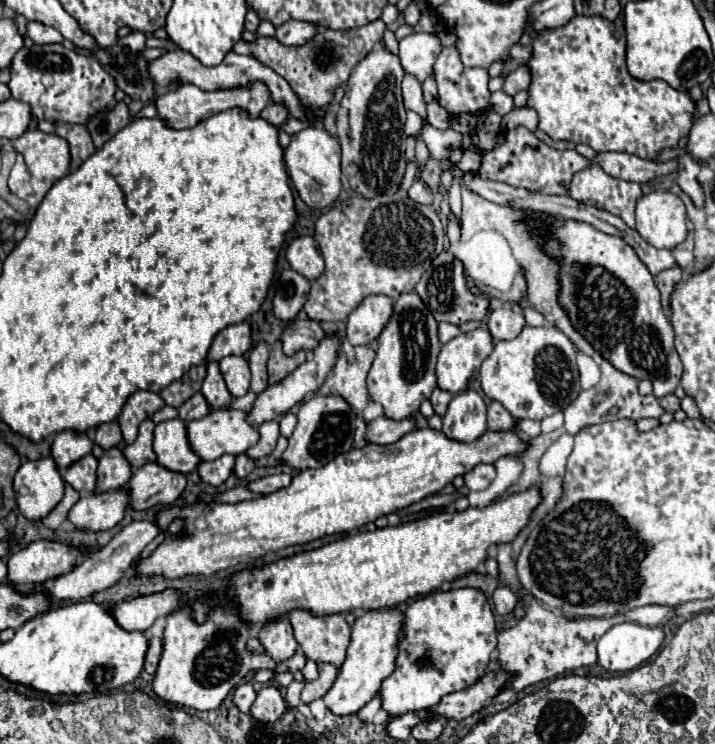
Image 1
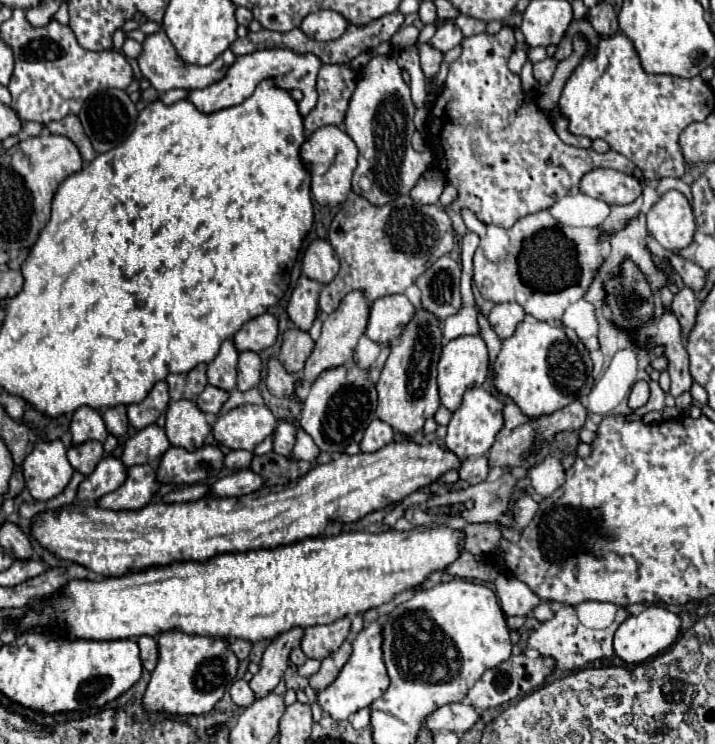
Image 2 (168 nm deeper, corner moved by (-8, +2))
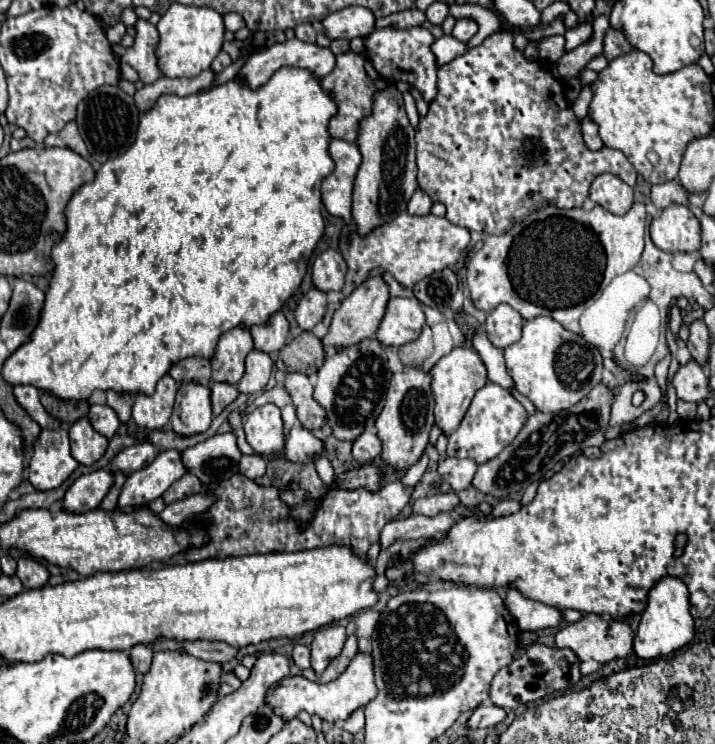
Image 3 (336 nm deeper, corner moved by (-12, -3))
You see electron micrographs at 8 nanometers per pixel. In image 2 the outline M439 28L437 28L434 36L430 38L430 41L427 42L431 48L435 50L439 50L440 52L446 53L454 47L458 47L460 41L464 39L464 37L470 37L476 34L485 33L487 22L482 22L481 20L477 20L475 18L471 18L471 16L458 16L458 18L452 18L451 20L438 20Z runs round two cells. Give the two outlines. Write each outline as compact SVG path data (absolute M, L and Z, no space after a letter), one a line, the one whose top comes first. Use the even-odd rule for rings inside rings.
M458 16L458 18L452 18L451 20L438 20L439 25L444 25L447 22L452 21L452 24L455 24L457 28L463 33L464 37L470 37L476 34L485 33L487 22L482 22L471 16Z
M450 21L444 25L439 25L436 33L427 44L435 50L446 53L452 48L458 47L462 39L464 39L463 33Z

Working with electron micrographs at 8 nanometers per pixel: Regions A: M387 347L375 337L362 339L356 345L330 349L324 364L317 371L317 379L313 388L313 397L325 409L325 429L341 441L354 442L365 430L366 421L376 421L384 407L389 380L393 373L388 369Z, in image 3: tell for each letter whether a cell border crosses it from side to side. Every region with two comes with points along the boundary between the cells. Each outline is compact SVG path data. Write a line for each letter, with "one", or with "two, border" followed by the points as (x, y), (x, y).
A: one

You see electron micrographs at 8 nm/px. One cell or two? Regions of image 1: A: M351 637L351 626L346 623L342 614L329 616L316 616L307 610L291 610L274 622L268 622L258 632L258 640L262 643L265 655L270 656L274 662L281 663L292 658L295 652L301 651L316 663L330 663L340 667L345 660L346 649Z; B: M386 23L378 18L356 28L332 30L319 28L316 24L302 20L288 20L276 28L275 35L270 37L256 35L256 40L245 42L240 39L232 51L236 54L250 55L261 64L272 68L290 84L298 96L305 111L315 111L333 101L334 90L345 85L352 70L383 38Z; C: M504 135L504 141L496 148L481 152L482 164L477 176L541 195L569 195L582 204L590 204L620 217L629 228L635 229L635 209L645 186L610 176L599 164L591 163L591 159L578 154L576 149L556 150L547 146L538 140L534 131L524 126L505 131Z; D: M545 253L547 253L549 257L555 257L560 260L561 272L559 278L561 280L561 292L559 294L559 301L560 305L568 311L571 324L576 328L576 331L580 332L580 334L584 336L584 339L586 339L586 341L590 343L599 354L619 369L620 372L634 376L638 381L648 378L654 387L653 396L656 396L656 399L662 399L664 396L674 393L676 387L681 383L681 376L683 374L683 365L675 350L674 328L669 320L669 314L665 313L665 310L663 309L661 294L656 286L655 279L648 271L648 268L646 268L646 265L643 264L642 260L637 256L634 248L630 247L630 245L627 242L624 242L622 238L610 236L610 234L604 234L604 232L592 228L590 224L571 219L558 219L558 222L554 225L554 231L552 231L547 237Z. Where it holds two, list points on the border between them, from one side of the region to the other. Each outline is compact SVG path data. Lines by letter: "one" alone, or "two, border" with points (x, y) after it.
A: two, border (287, 616), (292, 626), (293, 637), (300, 649)
B: two, border (317, 27), (315, 34), (306, 43), (301, 45), (286, 45), (276, 38), (275, 35)
C: two, border (591, 164), (580, 169), (571, 178), (568, 189), (569, 194)
D: one

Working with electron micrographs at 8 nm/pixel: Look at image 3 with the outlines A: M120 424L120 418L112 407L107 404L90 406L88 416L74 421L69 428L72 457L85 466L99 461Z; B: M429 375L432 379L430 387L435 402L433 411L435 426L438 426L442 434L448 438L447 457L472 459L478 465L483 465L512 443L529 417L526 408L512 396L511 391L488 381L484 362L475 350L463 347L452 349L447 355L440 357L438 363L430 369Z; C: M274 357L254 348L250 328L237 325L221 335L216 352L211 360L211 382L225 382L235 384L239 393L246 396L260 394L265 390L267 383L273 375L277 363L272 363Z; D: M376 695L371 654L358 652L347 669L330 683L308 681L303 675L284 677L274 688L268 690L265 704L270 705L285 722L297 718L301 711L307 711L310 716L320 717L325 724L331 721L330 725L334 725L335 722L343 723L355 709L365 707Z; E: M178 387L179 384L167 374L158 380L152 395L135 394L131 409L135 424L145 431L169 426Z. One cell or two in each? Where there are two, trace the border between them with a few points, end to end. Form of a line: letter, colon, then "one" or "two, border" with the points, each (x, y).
A: two, border (87, 416), (89, 422), (108, 439)
B: two, border (487, 380), (473, 395), (469, 402), (469, 407), (459, 424), (447, 436)
C: two, border (253, 347), (244, 359), (244, 372), (237, 381), (237, 384)
D: one
E: one

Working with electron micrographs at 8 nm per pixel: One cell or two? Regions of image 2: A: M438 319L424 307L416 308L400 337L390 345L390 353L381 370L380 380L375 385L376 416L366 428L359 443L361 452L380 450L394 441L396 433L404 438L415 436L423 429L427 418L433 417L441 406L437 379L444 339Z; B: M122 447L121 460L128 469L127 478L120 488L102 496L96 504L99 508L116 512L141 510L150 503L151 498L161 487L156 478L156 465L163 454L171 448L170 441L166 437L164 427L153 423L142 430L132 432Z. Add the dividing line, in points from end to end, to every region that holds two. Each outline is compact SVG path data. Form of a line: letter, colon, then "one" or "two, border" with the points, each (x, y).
A: two, border (376, 417), (385, 421), (396, 432)
B: two, border (155, 466), (150, 463), (143, 463), (131, 465), (127, 468)

